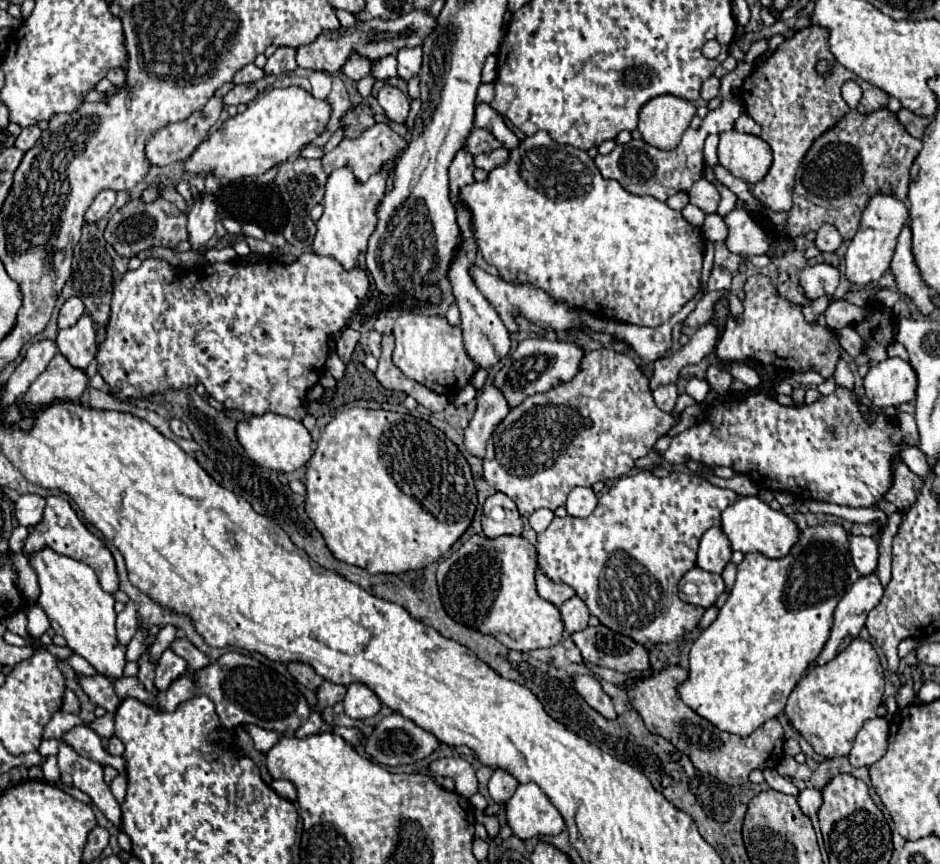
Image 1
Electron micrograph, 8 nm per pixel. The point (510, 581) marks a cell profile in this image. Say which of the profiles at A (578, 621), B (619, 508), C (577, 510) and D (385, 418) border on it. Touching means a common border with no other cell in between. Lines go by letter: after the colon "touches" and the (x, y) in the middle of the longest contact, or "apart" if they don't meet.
A: touches (562, 621)
B: touches (537, 557)
C: apart
D: touches (446, 554)

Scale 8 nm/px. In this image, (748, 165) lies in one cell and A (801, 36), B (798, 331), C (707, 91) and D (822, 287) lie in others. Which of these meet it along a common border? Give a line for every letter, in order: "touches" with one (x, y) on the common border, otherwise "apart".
A: touches (771, 160)
B: apart
C: apart
D: apart

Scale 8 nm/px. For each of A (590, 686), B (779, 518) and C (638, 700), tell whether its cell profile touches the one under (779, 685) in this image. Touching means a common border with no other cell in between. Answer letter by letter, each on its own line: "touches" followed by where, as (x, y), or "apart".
A: apart
B: touches (775, 557)
C: touches (709, 720)

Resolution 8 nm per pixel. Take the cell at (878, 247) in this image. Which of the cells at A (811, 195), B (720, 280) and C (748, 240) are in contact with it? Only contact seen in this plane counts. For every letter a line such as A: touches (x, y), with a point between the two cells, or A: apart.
A: touches (866, 205)
B: apart
C: apart

